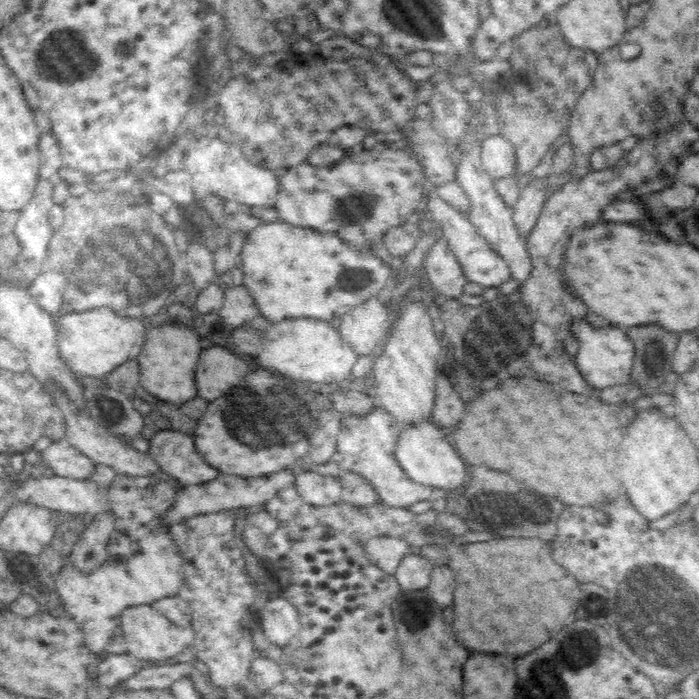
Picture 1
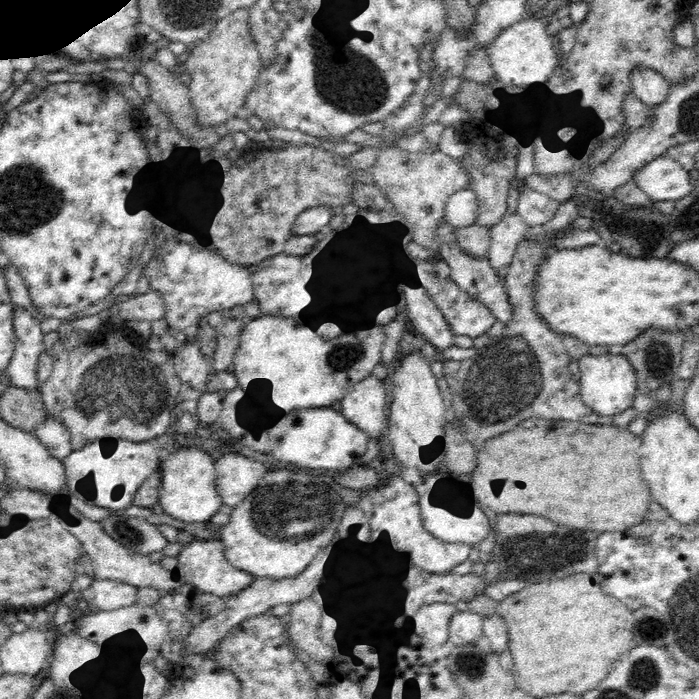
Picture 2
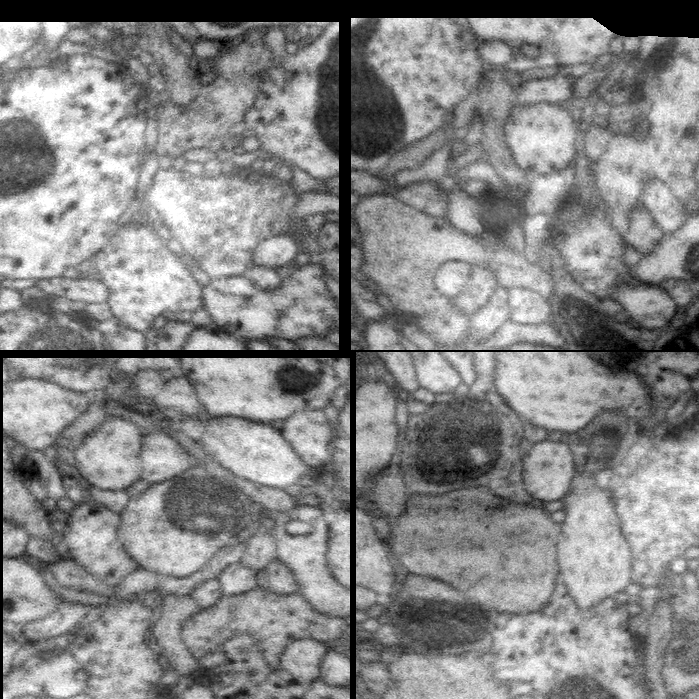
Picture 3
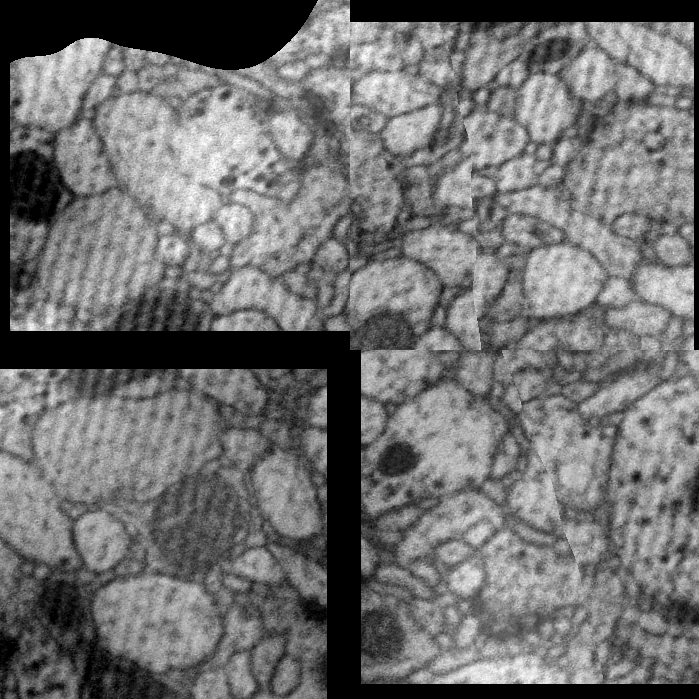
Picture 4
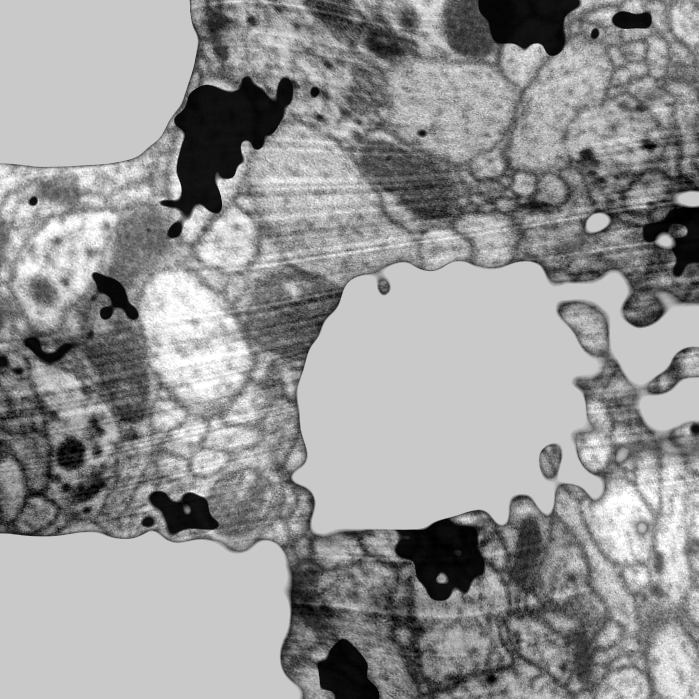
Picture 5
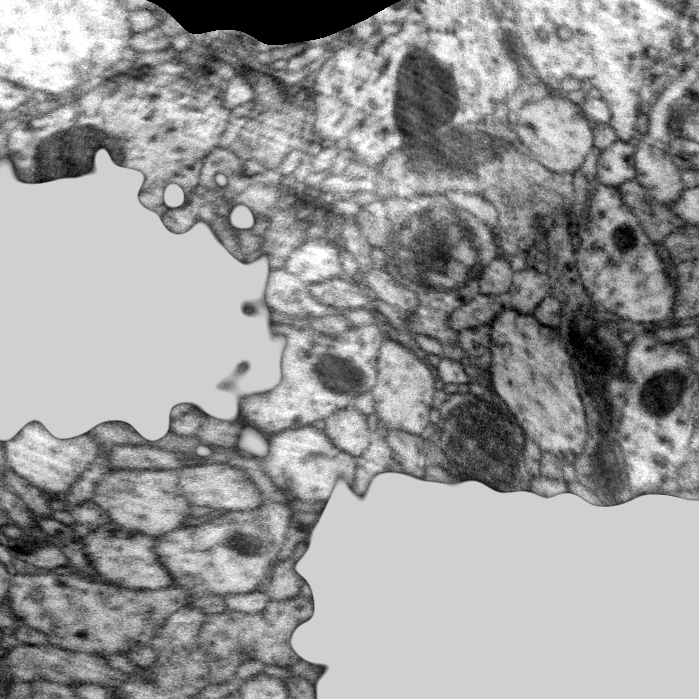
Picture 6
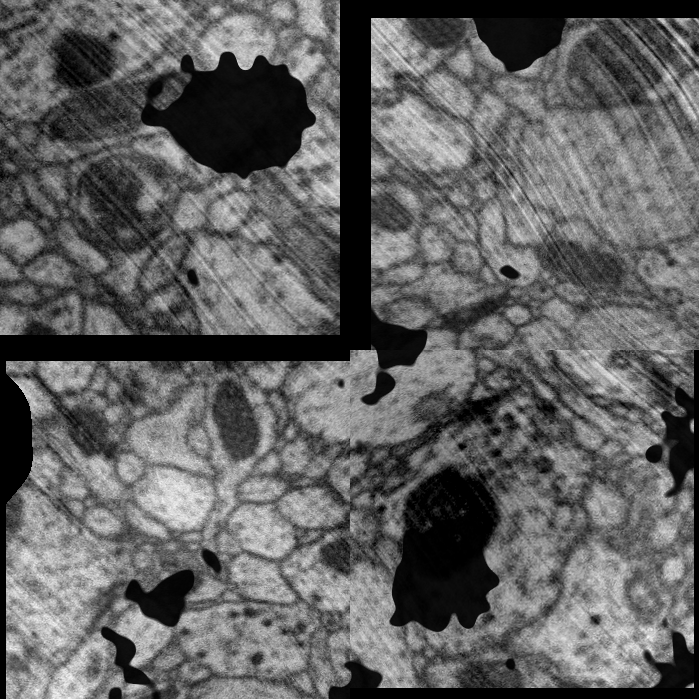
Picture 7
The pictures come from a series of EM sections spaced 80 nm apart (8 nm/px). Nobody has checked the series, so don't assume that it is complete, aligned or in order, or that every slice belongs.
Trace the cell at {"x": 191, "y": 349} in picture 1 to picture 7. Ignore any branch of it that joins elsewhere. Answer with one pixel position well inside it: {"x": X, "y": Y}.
{"x": 262, "y": 532}

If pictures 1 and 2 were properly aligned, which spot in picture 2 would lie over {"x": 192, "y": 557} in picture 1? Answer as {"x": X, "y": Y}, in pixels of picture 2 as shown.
{"x": 248, "y": 662}

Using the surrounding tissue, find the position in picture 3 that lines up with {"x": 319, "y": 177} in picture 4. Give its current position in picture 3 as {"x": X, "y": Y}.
{"x": 195, "y": 653}

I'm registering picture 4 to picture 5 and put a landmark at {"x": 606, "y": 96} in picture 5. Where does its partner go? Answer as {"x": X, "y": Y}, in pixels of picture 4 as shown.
{"x": 179, "y": 121}

